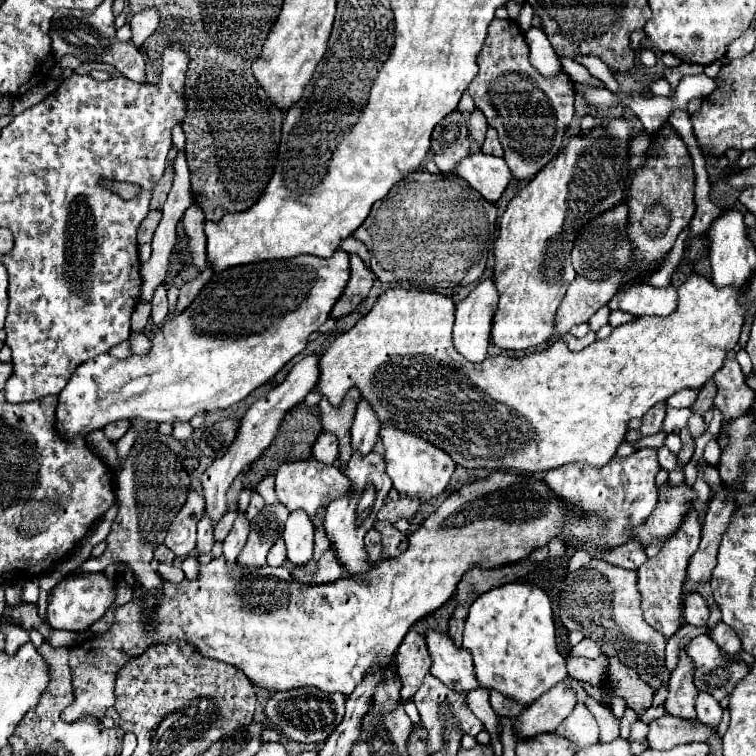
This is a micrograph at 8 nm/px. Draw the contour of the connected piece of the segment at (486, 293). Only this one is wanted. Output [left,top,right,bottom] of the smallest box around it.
[454,277,498,361]

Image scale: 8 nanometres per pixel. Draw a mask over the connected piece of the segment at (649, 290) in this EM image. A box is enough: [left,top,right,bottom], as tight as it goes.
[608,281,676,317]

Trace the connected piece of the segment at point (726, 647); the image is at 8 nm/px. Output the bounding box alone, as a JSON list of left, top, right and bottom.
[710,621,740,655]

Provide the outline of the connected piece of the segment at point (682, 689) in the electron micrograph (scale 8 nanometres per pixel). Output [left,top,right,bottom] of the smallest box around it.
[666,645,698,719]

